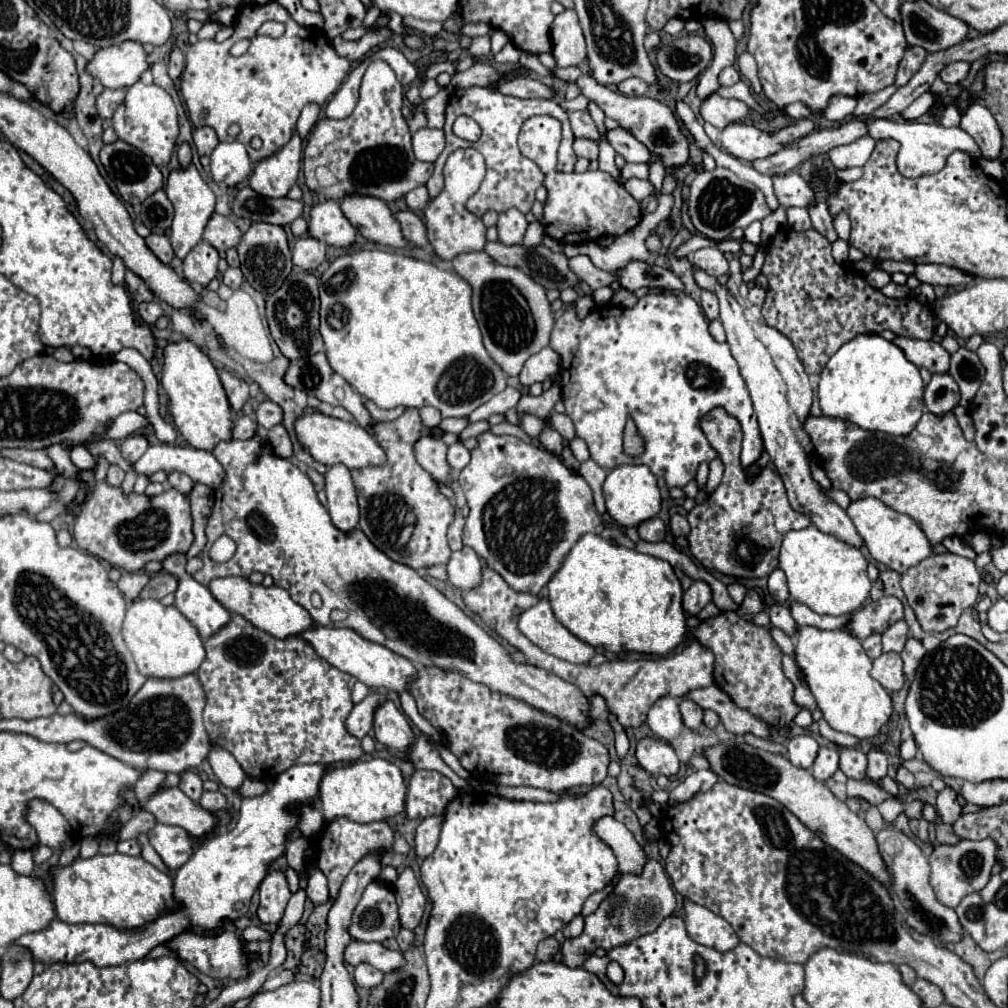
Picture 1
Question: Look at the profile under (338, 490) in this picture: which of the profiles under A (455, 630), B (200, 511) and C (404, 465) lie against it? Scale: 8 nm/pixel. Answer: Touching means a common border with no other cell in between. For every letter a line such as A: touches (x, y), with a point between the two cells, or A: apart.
A: touches (340, 528)
B: apart
C: touches (356, 497)

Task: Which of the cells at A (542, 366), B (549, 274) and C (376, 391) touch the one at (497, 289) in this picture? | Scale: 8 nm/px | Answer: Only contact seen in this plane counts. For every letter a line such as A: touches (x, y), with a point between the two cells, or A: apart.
A: touches (531, 355)
B: touches (515, 268)
C: touches (477, 321)

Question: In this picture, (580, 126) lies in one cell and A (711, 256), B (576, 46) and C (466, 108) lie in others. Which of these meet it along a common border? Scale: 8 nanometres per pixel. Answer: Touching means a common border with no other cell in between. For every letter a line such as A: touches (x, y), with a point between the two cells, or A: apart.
A: apart
B: apart
C: touches (570, 125)

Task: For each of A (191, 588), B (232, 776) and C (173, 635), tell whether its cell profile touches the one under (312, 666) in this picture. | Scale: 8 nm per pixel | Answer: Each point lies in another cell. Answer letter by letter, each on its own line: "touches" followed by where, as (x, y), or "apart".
A: touches (219, 628)
B: touches (233, 756)
C: touches (204, 658)

